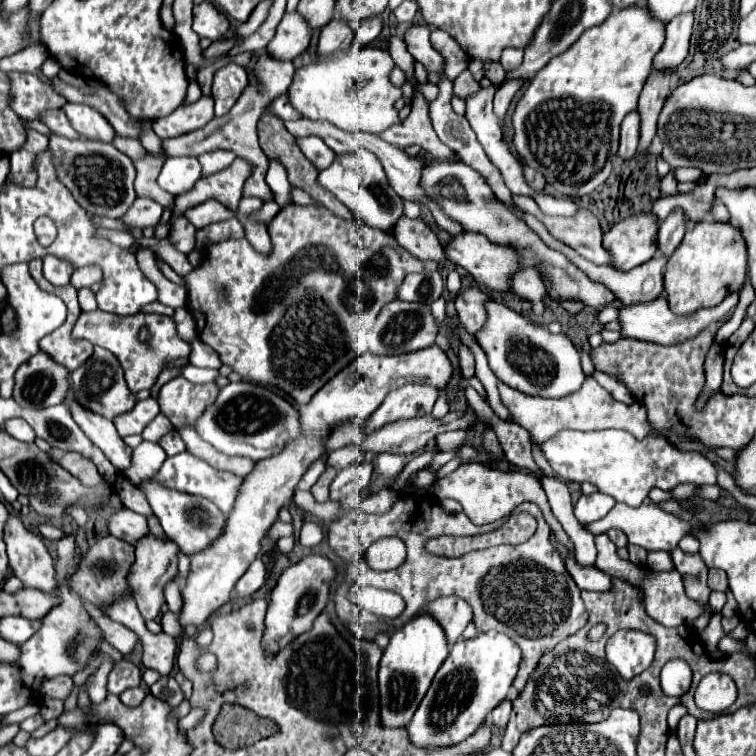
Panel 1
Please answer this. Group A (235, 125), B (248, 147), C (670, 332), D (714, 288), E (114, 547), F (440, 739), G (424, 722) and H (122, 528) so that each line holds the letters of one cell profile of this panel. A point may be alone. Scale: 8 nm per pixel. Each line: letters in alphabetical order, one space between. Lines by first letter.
A B
C
D
E
F G
H

